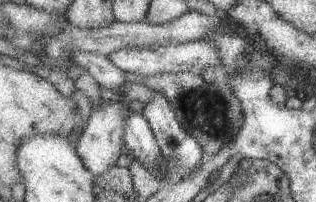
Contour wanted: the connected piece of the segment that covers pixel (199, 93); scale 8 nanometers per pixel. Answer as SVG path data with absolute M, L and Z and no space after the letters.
M184 72L182 74L165 73L148 76L142 83L155 92L162 92L167 96L176 112L177 118L184 125L187 132L197 138L197 142L204 149L206 157L216 155L225 144L229 144L236 129L227 120L229 104L225 100L228 89L226 86L211 86L203 81L201 75Z

